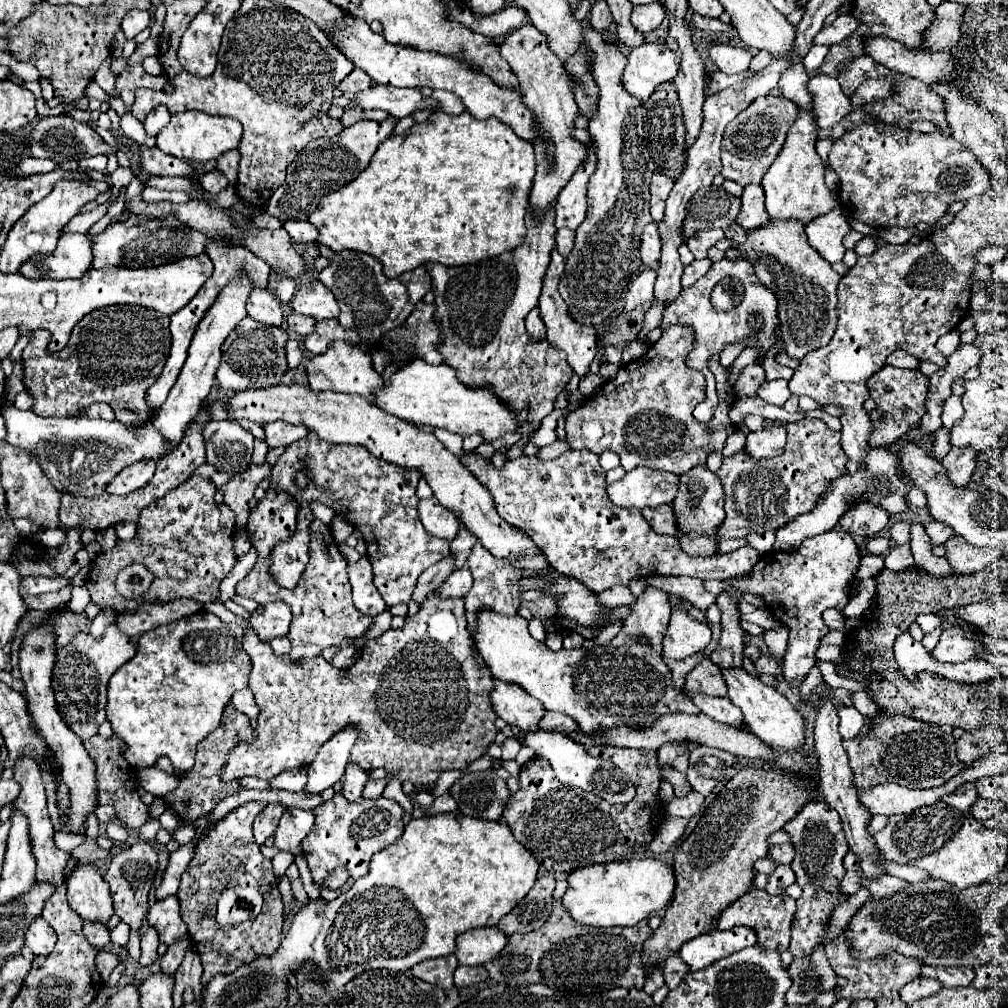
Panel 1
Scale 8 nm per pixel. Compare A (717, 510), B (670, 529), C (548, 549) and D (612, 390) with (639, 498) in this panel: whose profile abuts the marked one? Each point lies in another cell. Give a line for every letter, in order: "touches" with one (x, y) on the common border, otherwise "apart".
A: touches (678, 489)
B: touches (656, 507)
C: touches (616, 504)
D: touches (654, 469)

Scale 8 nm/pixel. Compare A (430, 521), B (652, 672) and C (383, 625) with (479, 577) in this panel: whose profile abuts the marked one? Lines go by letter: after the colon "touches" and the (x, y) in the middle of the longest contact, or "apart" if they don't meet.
A: apart
B: touches (492, 611)
C: apart

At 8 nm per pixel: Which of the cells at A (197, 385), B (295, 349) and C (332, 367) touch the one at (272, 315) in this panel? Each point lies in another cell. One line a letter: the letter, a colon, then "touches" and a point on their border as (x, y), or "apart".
A: touches (246, 302)
B: apart
C: apart

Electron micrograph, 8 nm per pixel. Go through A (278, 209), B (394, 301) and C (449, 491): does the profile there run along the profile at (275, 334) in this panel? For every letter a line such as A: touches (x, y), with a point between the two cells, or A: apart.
A: apart
B: apart
C: touches (257, 388)

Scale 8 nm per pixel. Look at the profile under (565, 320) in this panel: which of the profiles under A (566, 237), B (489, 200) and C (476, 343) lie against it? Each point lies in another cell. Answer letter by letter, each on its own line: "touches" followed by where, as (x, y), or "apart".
A: touches (560, 253)
B: apart
C: touches (544, 277)

